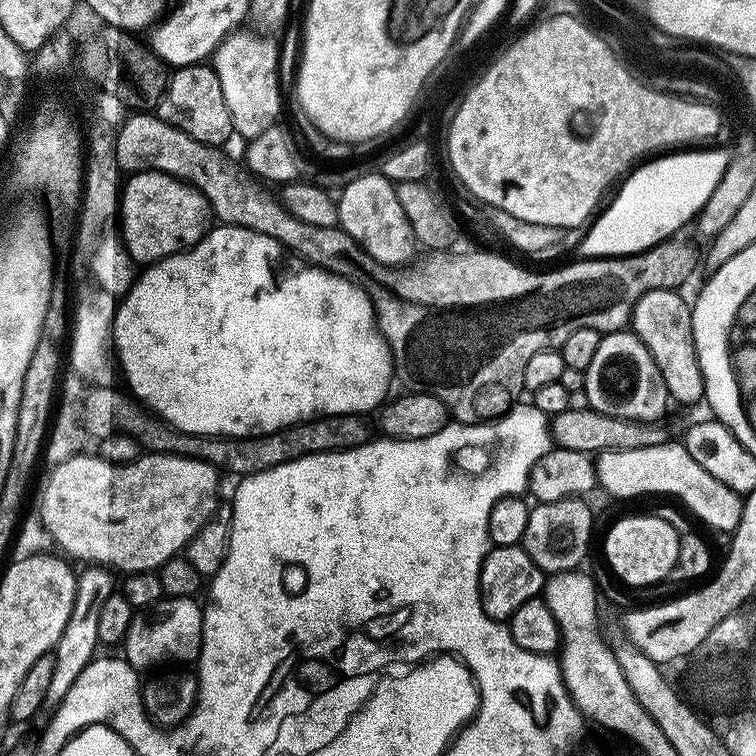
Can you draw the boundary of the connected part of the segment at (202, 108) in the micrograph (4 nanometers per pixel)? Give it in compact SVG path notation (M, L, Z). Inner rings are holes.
M204 62L175 69L158 105L158 115L167 124L174 125L203 144L227 145L228 135L234 132L232 115L222 94L222 77L215 67Z

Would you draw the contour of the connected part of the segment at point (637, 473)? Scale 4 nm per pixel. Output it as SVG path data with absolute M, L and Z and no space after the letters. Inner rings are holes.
M665 442L638 450L601 452L594 463L599 487L604 487L612 496L648 496L651 492L677 496L702 523L725 534L736 531L744 509L741 493L722 486L718 478L710 478L710 474L706 474L706 470L702 470L702 466L690 458L683 443Z

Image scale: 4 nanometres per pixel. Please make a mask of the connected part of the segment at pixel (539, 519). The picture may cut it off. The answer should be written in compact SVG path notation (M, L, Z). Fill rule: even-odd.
M571 496L558 502L537 503L530 507L530 522L526 522L526 534L522 541L522 547L526 554L546 574L557 572L570 572L581 567L584 555L588 552L588 543L592 540L592 512L588 509L589 501L584 498Z

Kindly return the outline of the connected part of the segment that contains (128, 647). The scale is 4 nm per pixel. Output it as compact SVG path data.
M168 596L156 604L137 611L129 622L122 641L123 659L133 668L143 670L155 664L188 664L200 654L204 637L204 613L191 596Z

